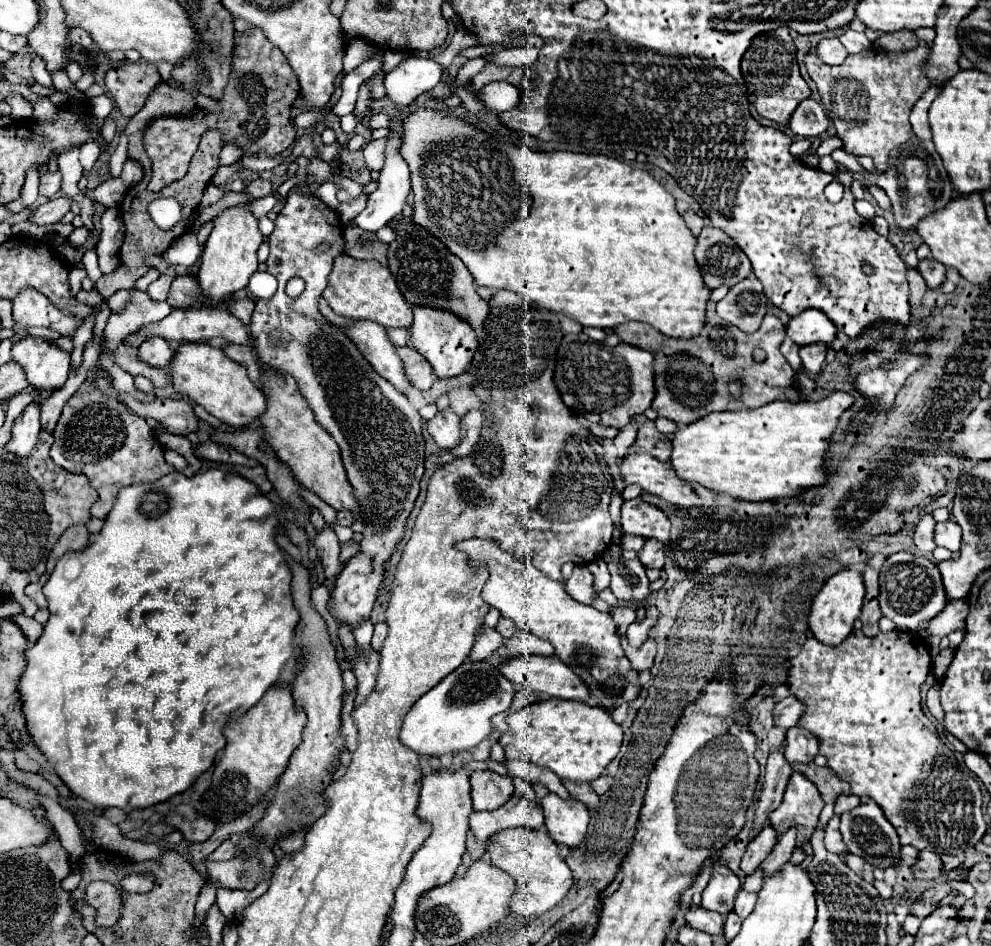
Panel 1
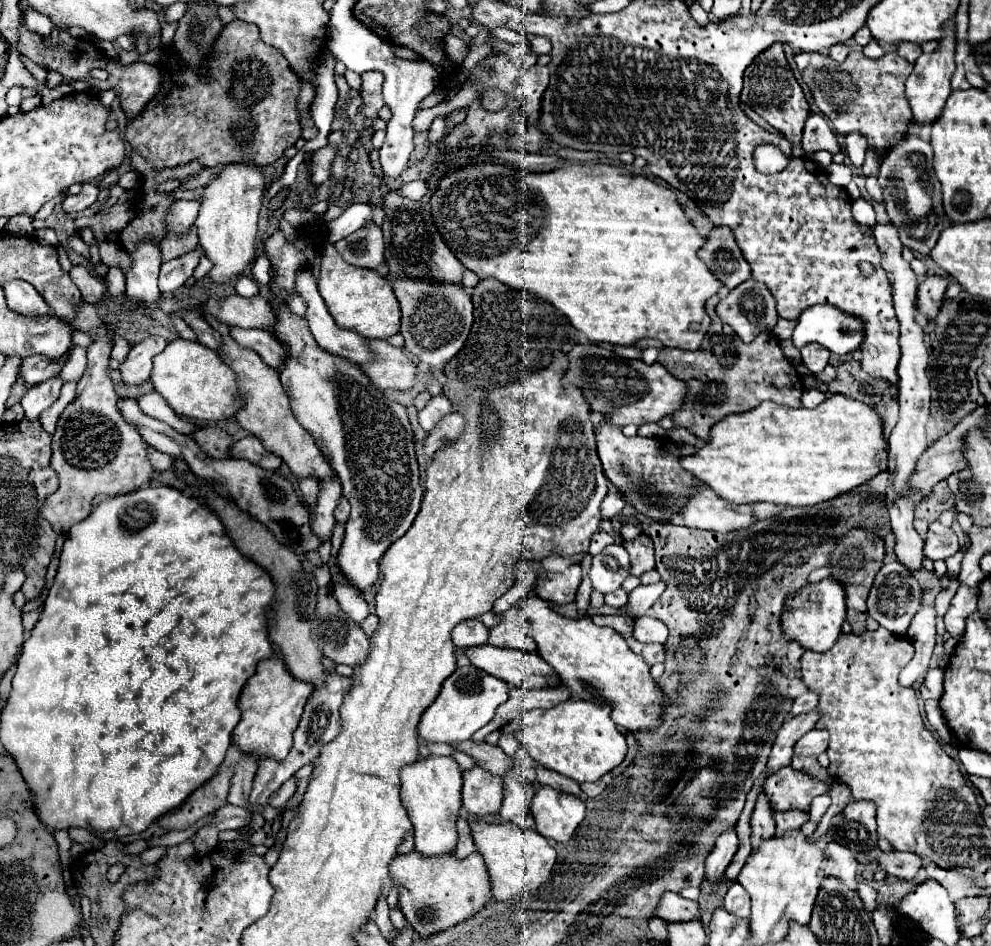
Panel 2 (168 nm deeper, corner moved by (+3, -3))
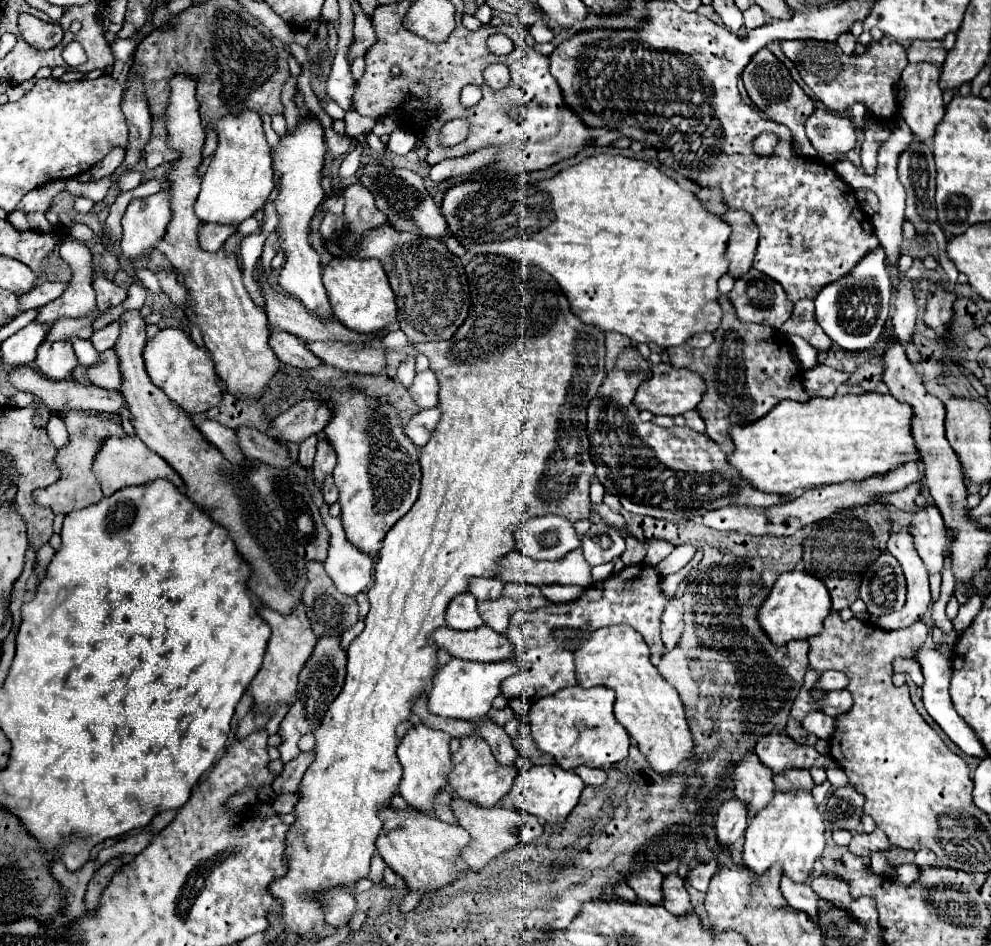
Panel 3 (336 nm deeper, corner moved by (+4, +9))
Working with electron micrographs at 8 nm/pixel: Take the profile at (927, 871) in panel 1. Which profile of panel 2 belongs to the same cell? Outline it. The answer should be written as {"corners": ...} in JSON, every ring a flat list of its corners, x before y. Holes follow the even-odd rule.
{"corners":[[891,851,891,853,879,853,875,859,889,875,895,875,905,881,911,881,919,873,919,869,923,867,923,859,915,853]]}

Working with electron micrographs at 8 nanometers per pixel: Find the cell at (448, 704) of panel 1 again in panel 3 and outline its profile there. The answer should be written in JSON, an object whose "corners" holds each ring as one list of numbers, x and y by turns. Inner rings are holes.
{"corners":[[516,655,512,659,496,661,496,663,466,663,460,659,450,659,434,675,434,685,432,691,428,693,428,709,434,715,452,717,452,719,474,721,478,717,484,717,492,707,494,697,500,693,500,683,506,677,514,675,516,671,518,671]]}

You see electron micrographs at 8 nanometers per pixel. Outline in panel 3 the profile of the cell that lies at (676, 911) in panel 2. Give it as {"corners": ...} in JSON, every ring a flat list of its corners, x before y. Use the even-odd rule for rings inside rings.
{"corners":[[654,867,632,871,626,877,626,883,628,883,628,887,634,889,634,893,640,901,646,901,650,905,662,903,662,889,660,889,662,875]]}

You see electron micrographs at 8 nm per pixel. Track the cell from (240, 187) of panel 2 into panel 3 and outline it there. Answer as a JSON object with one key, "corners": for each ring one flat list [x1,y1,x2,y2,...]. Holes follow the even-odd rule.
{"corners":[[242,111,240,115,224,115,216,123,218,133,218,149,202,177,202,191,196,199,196,215,204,223,234,223,240,225,244,219,252,217,254,211,258,211,268,195,274,189,274,171,272,171,272,157,270,157,270,145,266,141,262,119,256,115,256,111]]}

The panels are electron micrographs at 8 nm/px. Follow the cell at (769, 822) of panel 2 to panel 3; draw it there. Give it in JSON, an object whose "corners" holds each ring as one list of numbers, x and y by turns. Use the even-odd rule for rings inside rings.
{"corners":[[756,753,748,755,744,763,736,763,732,775,734,775,734,793,736,797,748,801,748,809,760,811,772,799,774,773,760,763]]}

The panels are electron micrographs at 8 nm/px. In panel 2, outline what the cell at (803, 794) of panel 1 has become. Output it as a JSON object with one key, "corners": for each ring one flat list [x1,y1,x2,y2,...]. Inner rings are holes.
{"corners":[[791,767,779,769,777,773,769,775,765,781,765,795,771,803,773,813,791,811,791,809,799,809,807,813,811,801,827,791,829,789,825,783]]}

